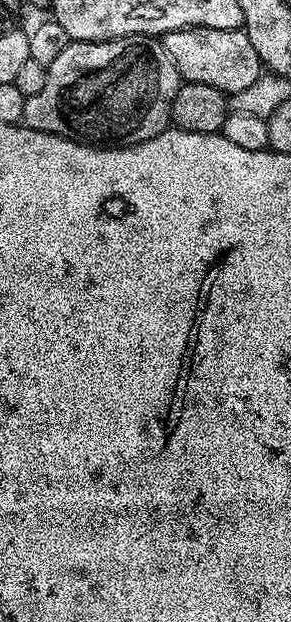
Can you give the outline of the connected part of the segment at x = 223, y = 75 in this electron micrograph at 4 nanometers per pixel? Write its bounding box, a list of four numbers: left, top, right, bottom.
[160,28,264,94]

